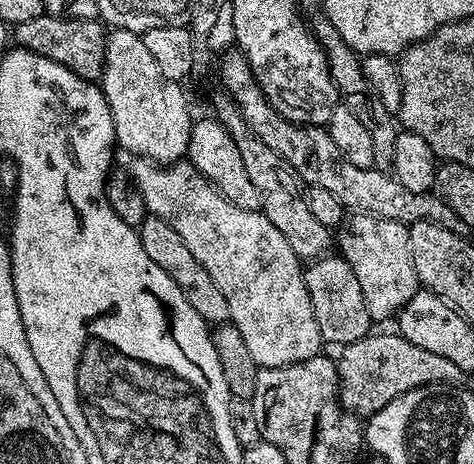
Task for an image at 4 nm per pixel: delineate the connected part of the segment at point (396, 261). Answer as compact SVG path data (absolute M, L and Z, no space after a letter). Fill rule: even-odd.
M350 213L336 230L336 245L340 256L356 271L360 291L364 291L364 303L368 307L371 322L386 321L416 295L420 288L416 267L412 267L410 231L407 226L392 219L380 219L367 213Z

